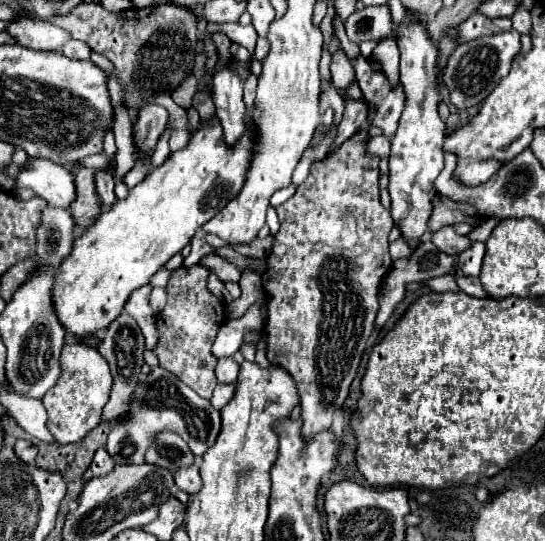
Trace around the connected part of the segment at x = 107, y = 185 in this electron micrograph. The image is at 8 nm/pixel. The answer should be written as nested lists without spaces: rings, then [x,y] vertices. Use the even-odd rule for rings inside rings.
[[[115,165],[103,171],[95,171],[95,187],[97,187],[97,197],[101,201],[103,209],[109,209],[117,197],[115,197]]]

